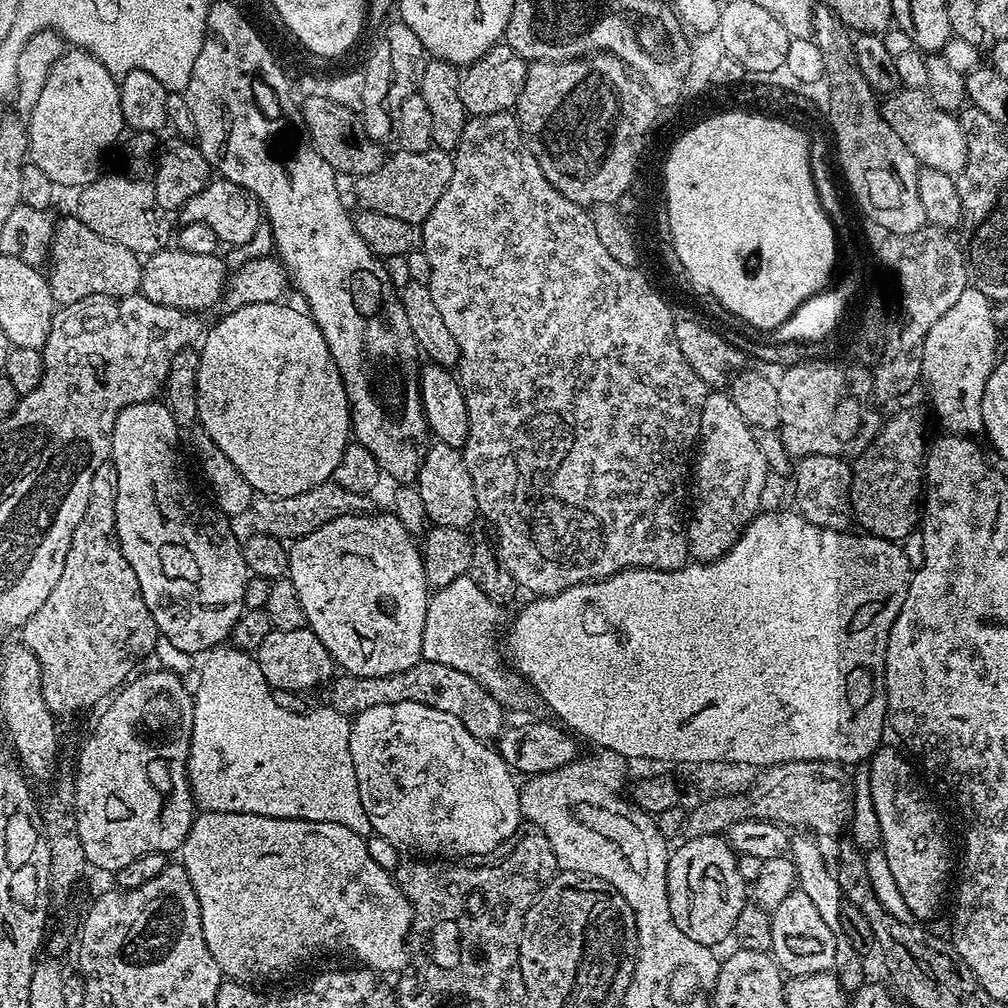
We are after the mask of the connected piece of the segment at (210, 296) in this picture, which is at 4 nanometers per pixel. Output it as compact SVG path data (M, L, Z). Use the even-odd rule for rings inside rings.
M174 246L155 252L143 261L140 292L150 302L158 302L158 306L204 314L207 308L215 309L219 305L226 287L226 264L218 257L216 254L181 252Z

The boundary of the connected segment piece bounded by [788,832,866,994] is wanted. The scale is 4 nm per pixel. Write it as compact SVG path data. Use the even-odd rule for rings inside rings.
M810 832L795 833L790 840L789 855L796 868L797 883L799 889L806 893L814 902L826 926L834 934L834 975L838 983L848 994L853 994L866 983L864 977L864 960L862 952L851 944L841 924L841 908L844 903L843 892L840 883L837 882L835 873L831 870L824 858L819 839Z

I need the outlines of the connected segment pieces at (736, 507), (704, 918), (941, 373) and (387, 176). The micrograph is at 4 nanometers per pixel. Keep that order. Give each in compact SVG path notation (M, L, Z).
M724 390L709 391L702 406L698 451L694 456L694 484L696 480L696 505L691 505L690 519L686 524L688 551L696 562L718 560L725 556L739 539L744 527L761 511L763 487L770 473L766 458L758 450L751 434L752 427L742 418L738 406L734 406L731 395Z
M723 835L694 837L685 839L680 849L673 851L668 857L668 901L670 914L674 918L674 926L686 934L686 938L694 938L694 942L716 946L719 940L732 936L732 927L743 910L746 897L745 880L740 873L738 853L731 847Z
M969 286L930 326L930 334L926 334L926 342L922 346L923 383L928 383L932 391L932 404L945 424L947 431L952 434L976 434L984 427L982 418L982 398L986 384L994 369L998 357L1001 355L1000 335L997 317L992 317L993 301L988 299L982 290Z
M430 147L425 152L396 153L384 159L380 168L359 177L356 183L356 200L361 209L384 214L390 218L402 218L402 222L423 225L424 220L434 210L434 202L442 198L442 190L450 186L450 174L454 174L453 153L438 147Z

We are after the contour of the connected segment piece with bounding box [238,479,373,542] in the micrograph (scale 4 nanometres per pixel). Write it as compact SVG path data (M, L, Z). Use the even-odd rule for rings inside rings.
M330 479L325 484L314 486L314 490L302 490L302 494L289 496L260 496L253 499L252 505L238 518L244 523L245 533L264 533L267 536L277 536L285 542L295 542L300 537L326 526L326 522L334 522L343 516L355 516L369 511L372 504L371 495L354 494L350 490L342 490L335 480Z

